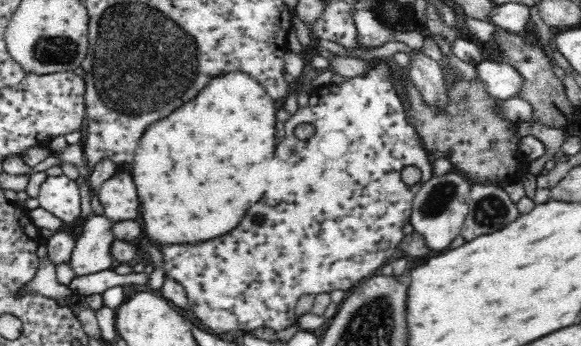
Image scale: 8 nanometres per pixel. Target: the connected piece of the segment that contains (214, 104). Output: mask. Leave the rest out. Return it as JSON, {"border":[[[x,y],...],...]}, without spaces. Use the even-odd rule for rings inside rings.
{"border":[[[229,71],[219,73],[215,78],[211,78],[207,82],[207,86],[193,100],[189,100],[187,104],[183,104],[181,108],[177,108],[171,116],[152,122],[141,135],[139,147],[135,152],[134,160],[131,164],[131,175],[135,178],[135,184],[137,184],[137,190],[139,190],[139,198],[141,198],[145,232],[153,240],[159,240],[163,244],[177,244],[177,242],[198,243],[209,240],[209,238],[221,236],[221,234],[227,234],[229,230],[233,230],[241,222],[241,218],[245,216],[245,212],[251,208],[251,204],[259,202],[261,196],[265,194],[265,186],[267,186],[265,176],[249,176],[249,168],[255,170],[255,172],[261,172],[261,166],[267,166],[269,160],[275,158],[275,148],[277,148],[277,142],[275,142],[275,124],[277,124],[277,116],[279,115],[277,112],[279,112],[277,102],[271,98],[267,90],[261,85],[261,82],[258,82],[251,74],[241,71]]]}

